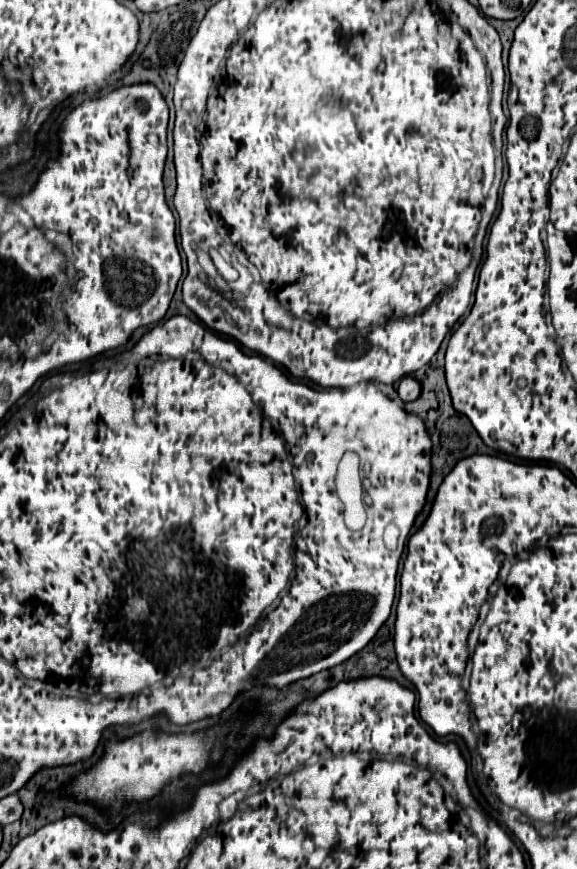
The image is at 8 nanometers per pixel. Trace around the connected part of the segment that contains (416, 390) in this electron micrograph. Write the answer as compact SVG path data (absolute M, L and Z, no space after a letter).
M404 377L400 381L400 387L398 387L398 397L404 401L404 403L410 403L410 401L416 401L420 397L420 383L412 377Z

